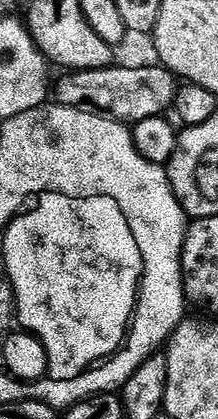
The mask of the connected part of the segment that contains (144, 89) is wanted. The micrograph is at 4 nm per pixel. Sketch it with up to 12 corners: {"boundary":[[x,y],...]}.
{"boundary":[[160,64],[74,70],[56,105],[116,122],[159,118],[178,79]]}

